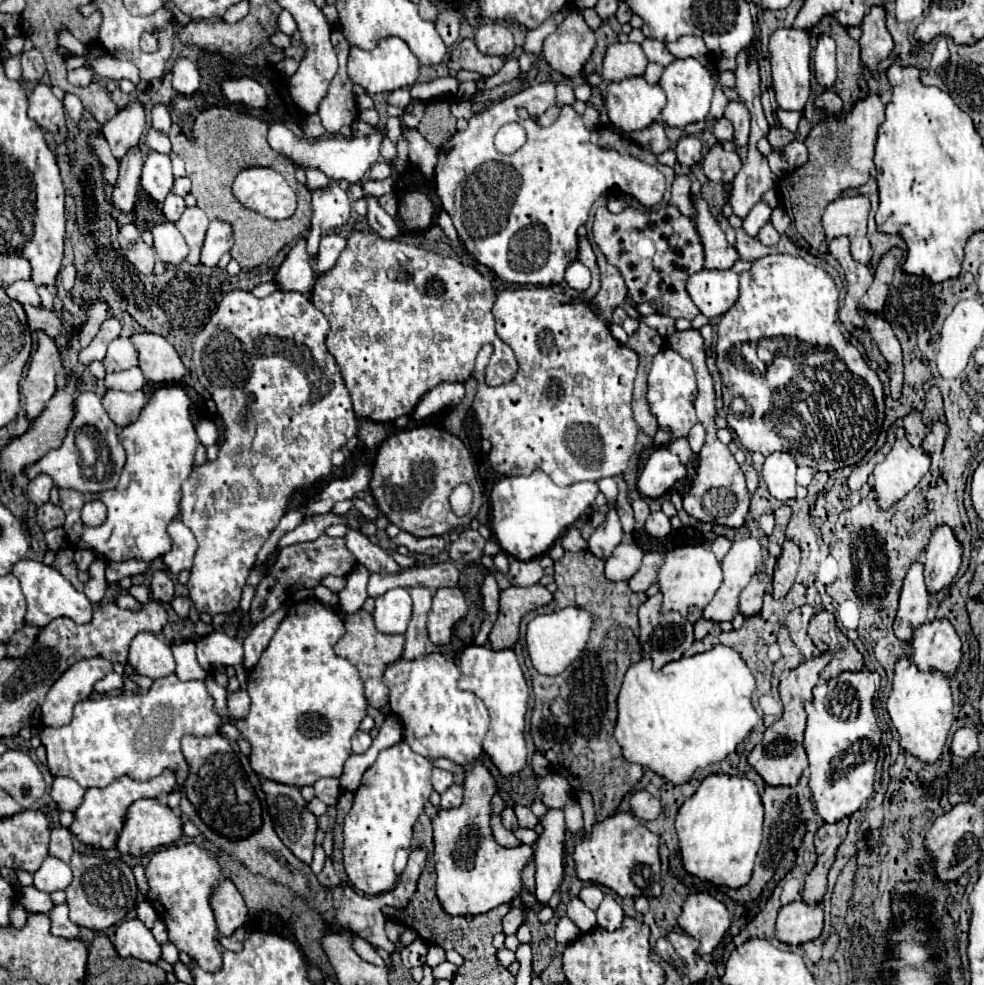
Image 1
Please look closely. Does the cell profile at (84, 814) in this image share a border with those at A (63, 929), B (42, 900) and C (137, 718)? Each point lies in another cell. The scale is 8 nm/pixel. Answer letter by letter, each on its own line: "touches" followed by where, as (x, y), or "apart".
A: apart
B: apart
C: touches (138, 781)

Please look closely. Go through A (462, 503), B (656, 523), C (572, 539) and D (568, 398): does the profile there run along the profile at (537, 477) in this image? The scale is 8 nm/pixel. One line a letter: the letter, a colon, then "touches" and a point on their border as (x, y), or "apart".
A: apart
B: apart
C: touches (566, 530)
D: touches (550, 478)

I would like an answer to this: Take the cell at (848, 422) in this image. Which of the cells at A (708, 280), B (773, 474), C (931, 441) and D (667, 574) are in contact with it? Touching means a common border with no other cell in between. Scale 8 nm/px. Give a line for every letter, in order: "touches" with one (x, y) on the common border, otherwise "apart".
A: touches (736, 298)
B: touches (788, 453)
C: apart
D: apart

